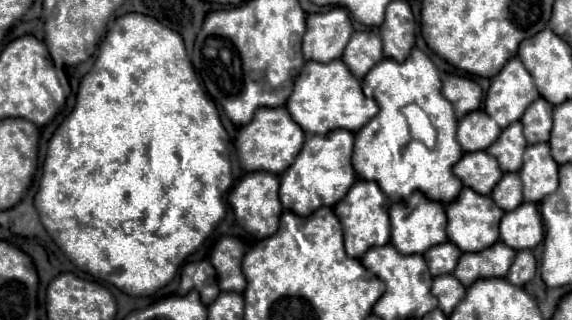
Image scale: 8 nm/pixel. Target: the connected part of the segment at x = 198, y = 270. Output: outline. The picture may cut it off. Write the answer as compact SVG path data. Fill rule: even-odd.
M208 260L184 264L180 278L182 280L180 280L178 294L186 294L194 288L200 292L200 298L204 304L210 304L220 292L218 284L216 284L216 272Z

